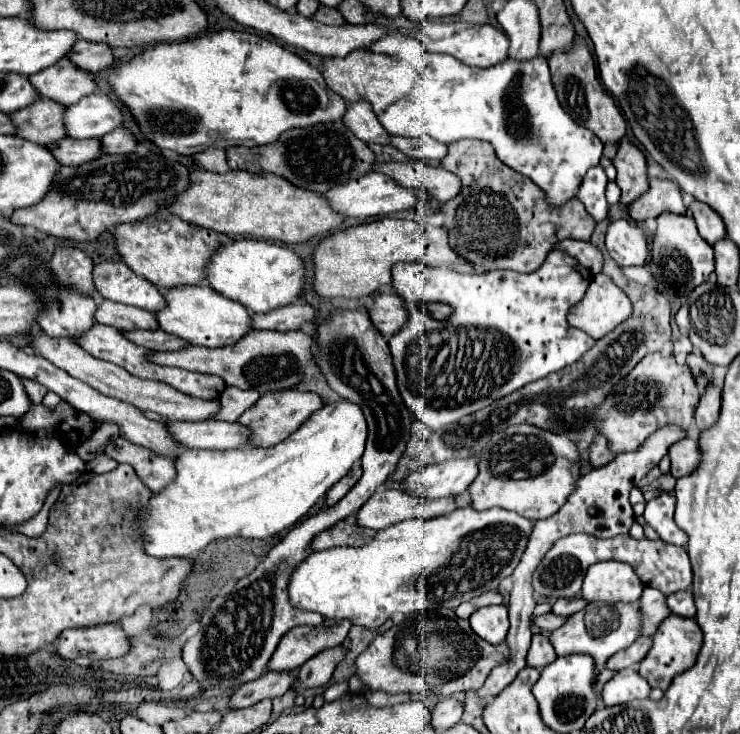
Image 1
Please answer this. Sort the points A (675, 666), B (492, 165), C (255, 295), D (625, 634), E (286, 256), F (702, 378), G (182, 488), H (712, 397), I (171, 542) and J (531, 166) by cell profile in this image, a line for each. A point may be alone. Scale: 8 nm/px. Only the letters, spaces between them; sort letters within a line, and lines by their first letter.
A
B
C E
D
F
G I
H
J

